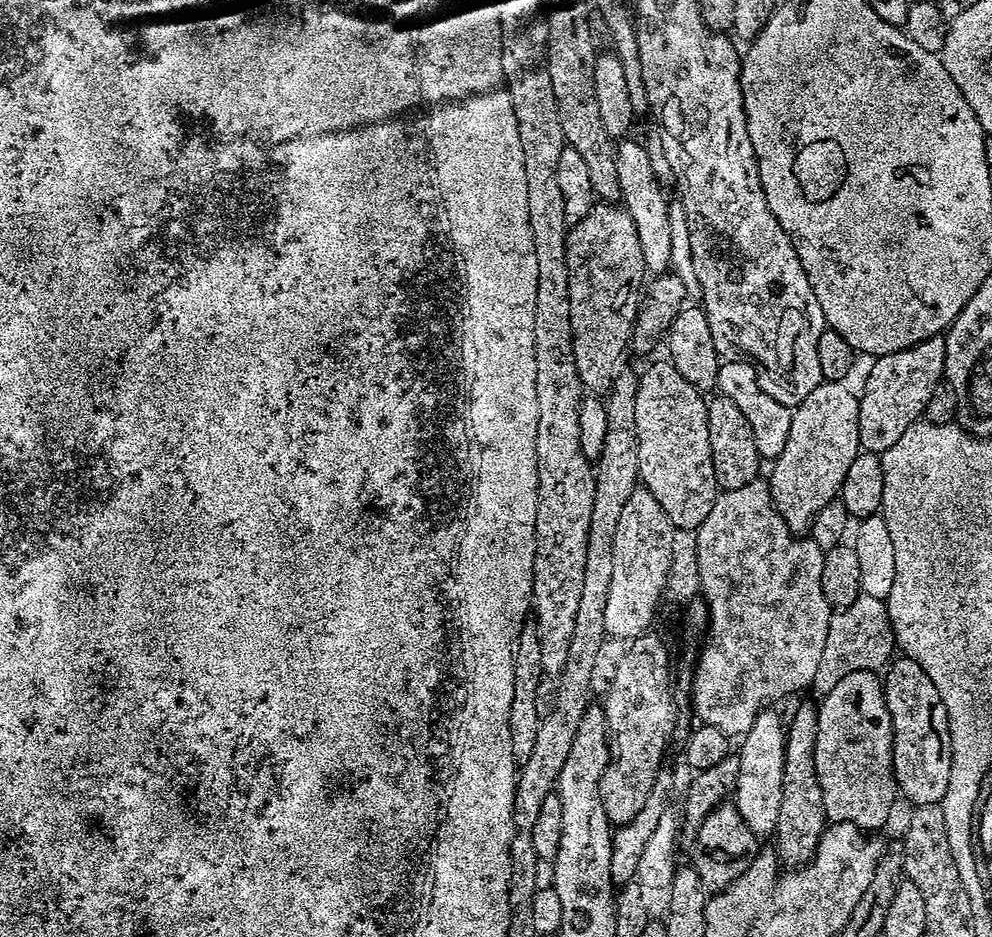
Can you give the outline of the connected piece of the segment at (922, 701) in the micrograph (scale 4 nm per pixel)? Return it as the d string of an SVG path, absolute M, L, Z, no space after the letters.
M908 667L890 673L888 680L883 681L886 710L890 712L892 723L892 774L903 799L905 796L916 808L934 808L943 805L946 790L950 786L950 726L946 718L946 708L942 706L942 698L938 698L938 690L934 690L934 682L930 682L922 669Z

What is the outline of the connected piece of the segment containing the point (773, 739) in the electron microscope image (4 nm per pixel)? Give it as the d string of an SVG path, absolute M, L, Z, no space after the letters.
M776 710L759 712L754 726L739 741L738 778L734 789L734 803L751 834L757 838L771 837L775 831L782 803L785 725Z

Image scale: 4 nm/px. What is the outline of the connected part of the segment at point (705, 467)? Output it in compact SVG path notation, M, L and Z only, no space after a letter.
M641 375L630 427L636 445L636 475L642 488L652 495L665 521L685 528L688 534L695 533L718 495L716 479L712 477L705 409L679 396L662 377Z

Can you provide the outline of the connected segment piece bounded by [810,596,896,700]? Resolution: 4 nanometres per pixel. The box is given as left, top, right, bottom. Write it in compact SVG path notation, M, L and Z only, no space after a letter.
M862 596L859 600L856 600L854 606L845 608L833 615L828 625L826 645L825 649L822 650L822 659L818 664L818 671L810 689L811 693L815 693L816 698L821 700L830 690L834 690L834 687L838 686L843 678L858 672L879 671L878 668L889 660L895 650L895 640L893 638L892 624L888 618L887 605L883 601Z

